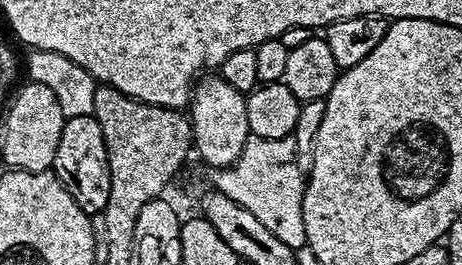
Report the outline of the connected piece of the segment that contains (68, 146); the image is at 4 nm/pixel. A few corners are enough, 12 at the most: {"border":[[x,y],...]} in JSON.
{"border":[[93,115],[64,119],[53,171],[83,212],[109,200]]}

